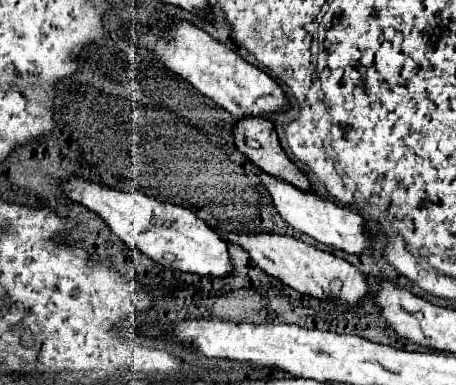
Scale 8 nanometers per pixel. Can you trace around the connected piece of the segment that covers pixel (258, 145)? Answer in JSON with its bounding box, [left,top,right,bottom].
[234,118,310,190]

